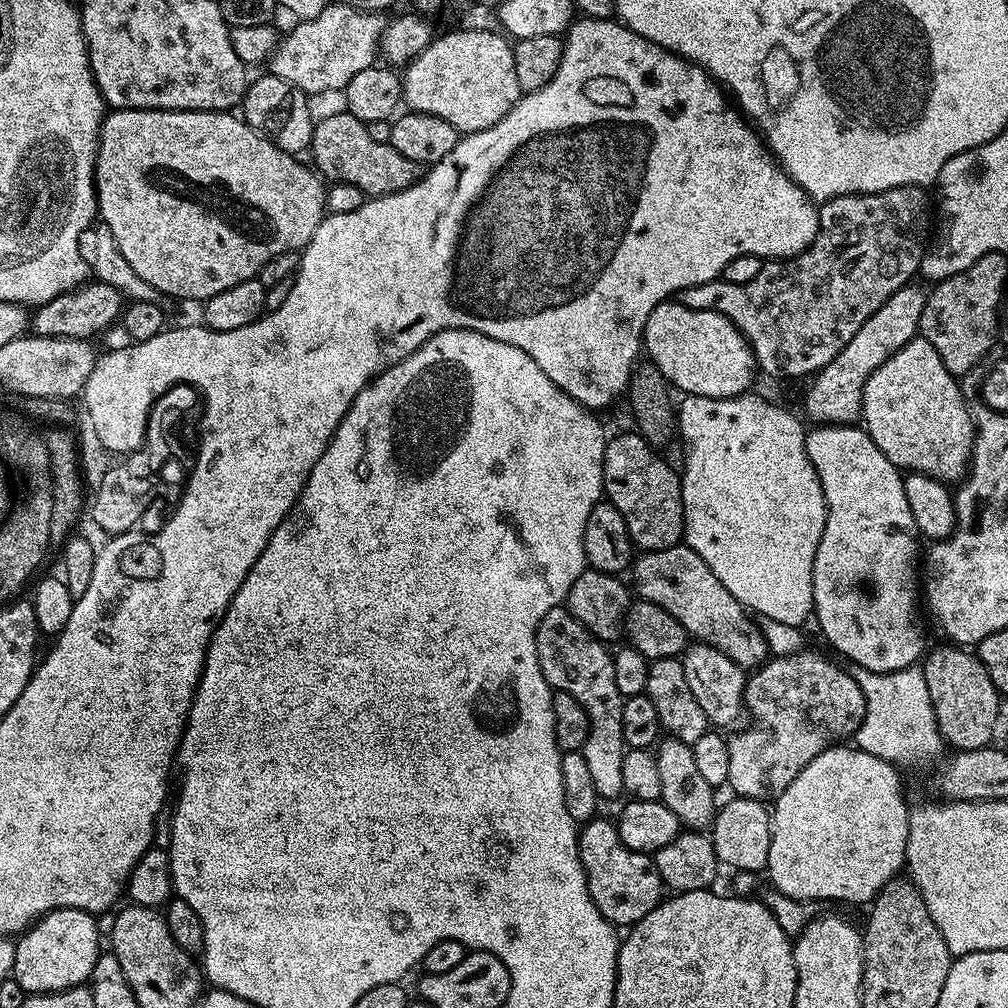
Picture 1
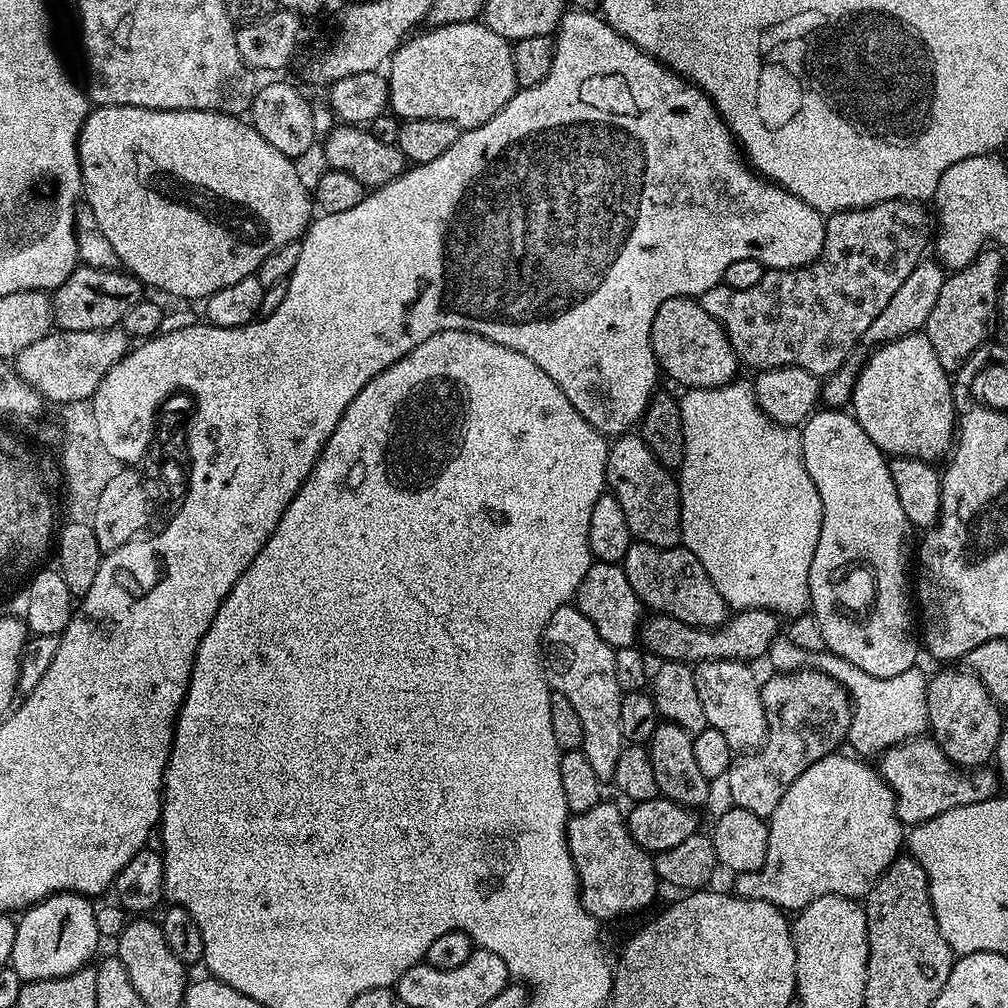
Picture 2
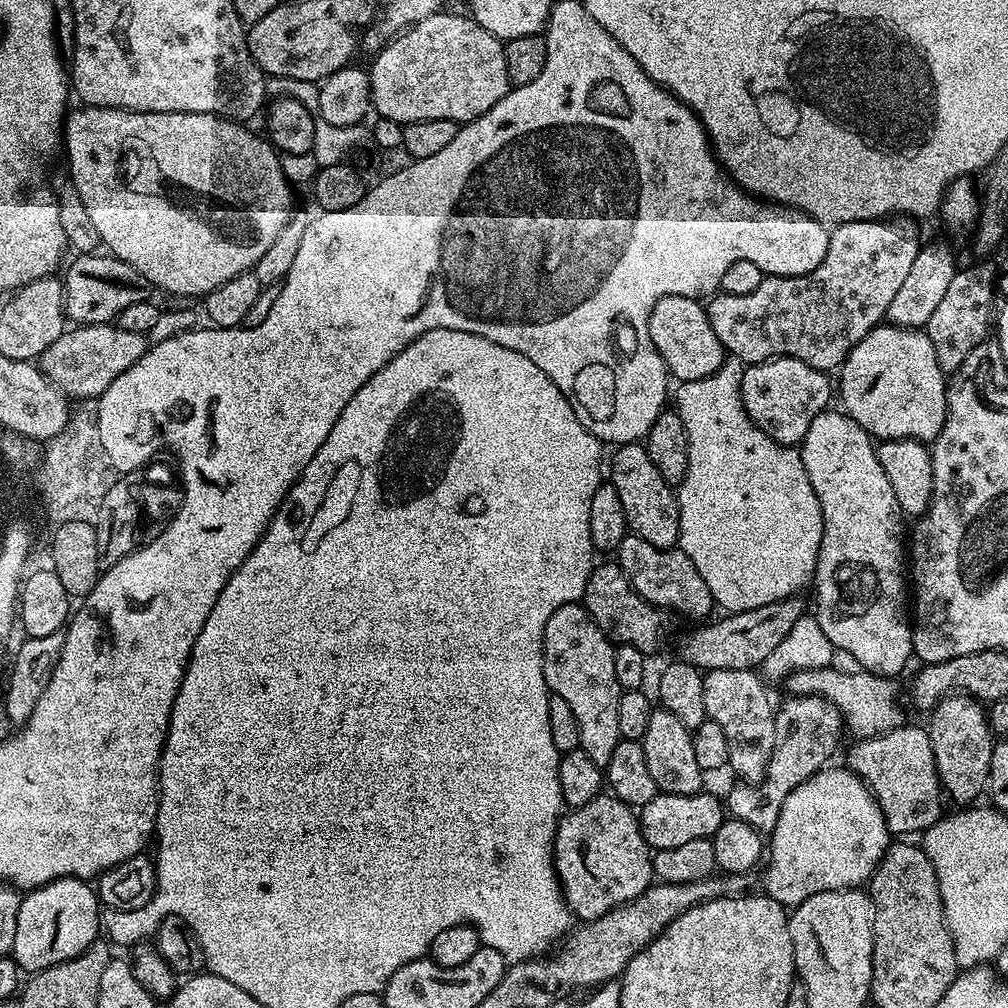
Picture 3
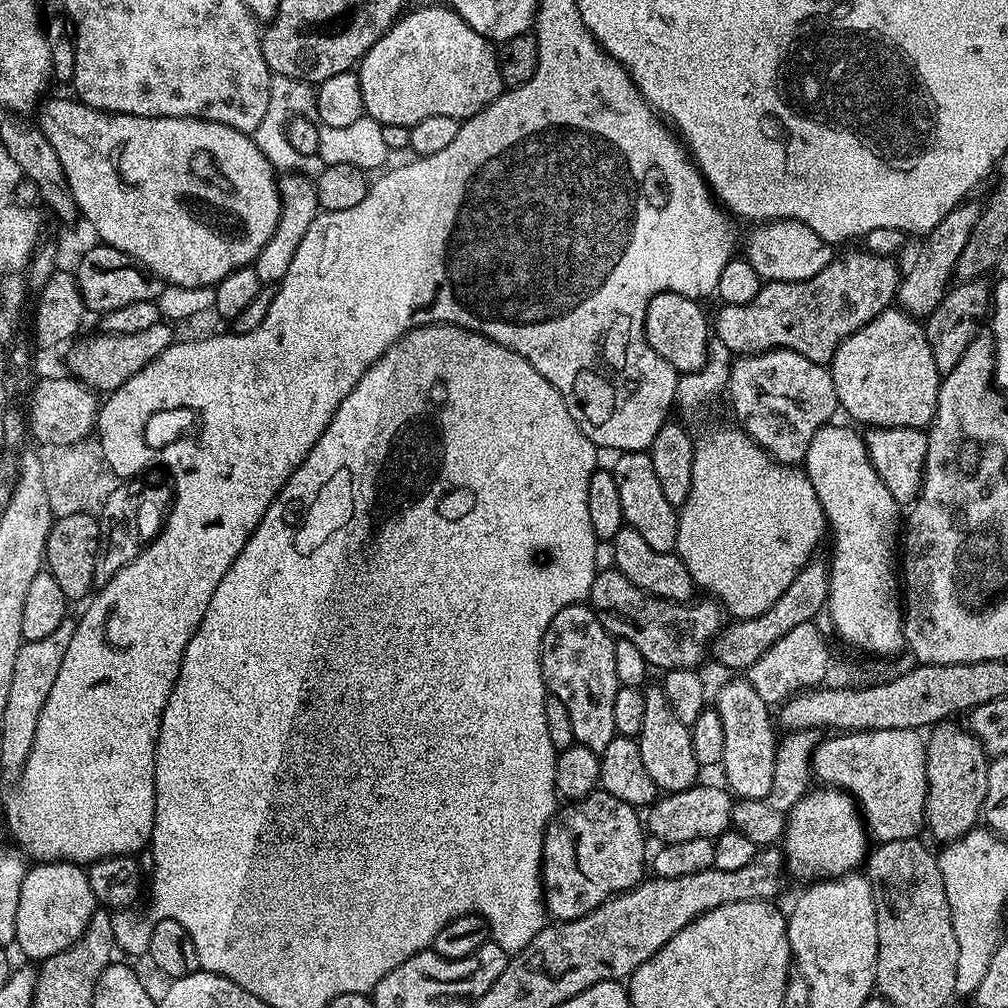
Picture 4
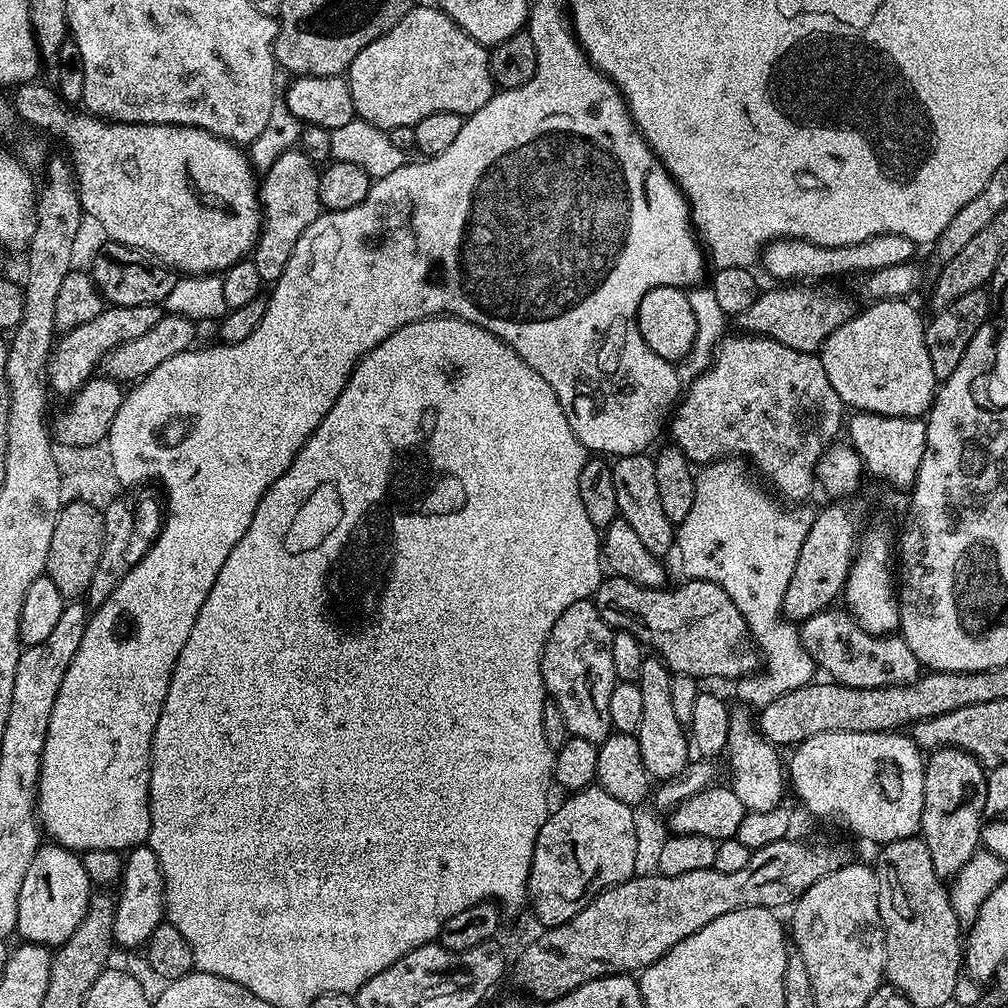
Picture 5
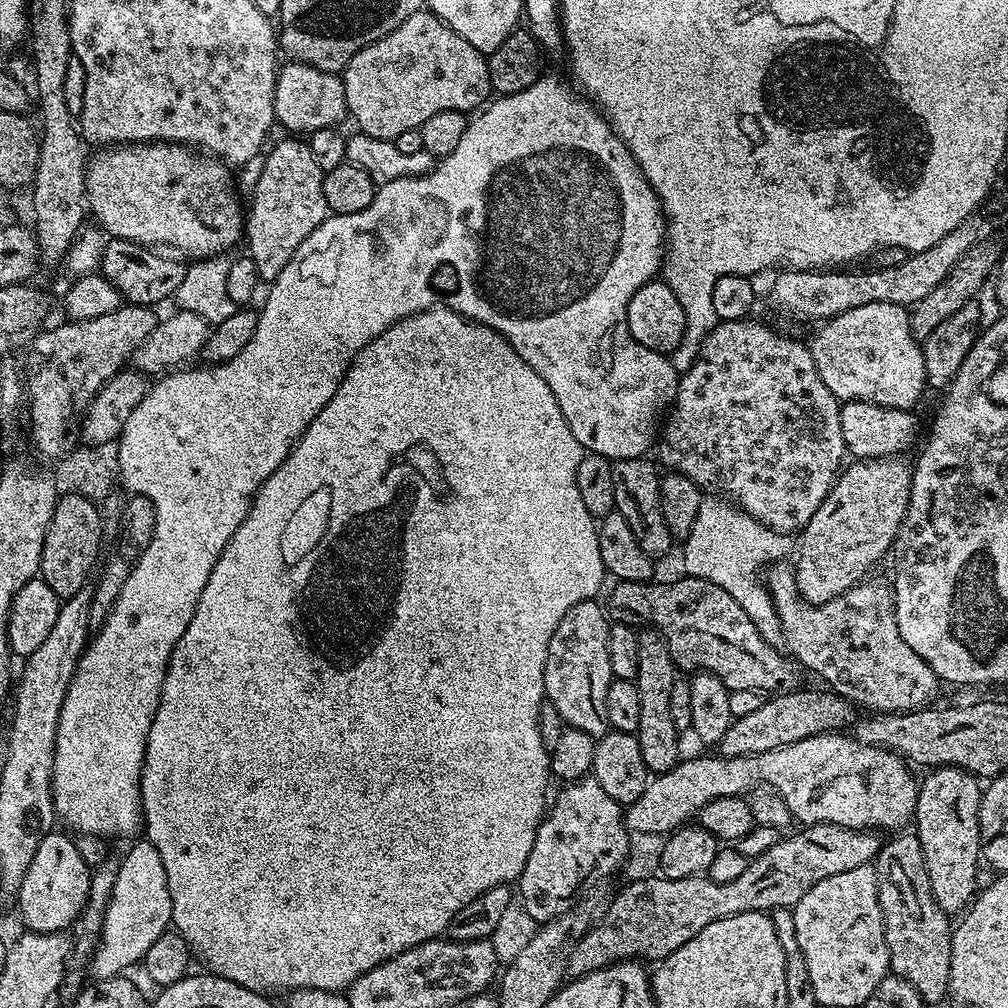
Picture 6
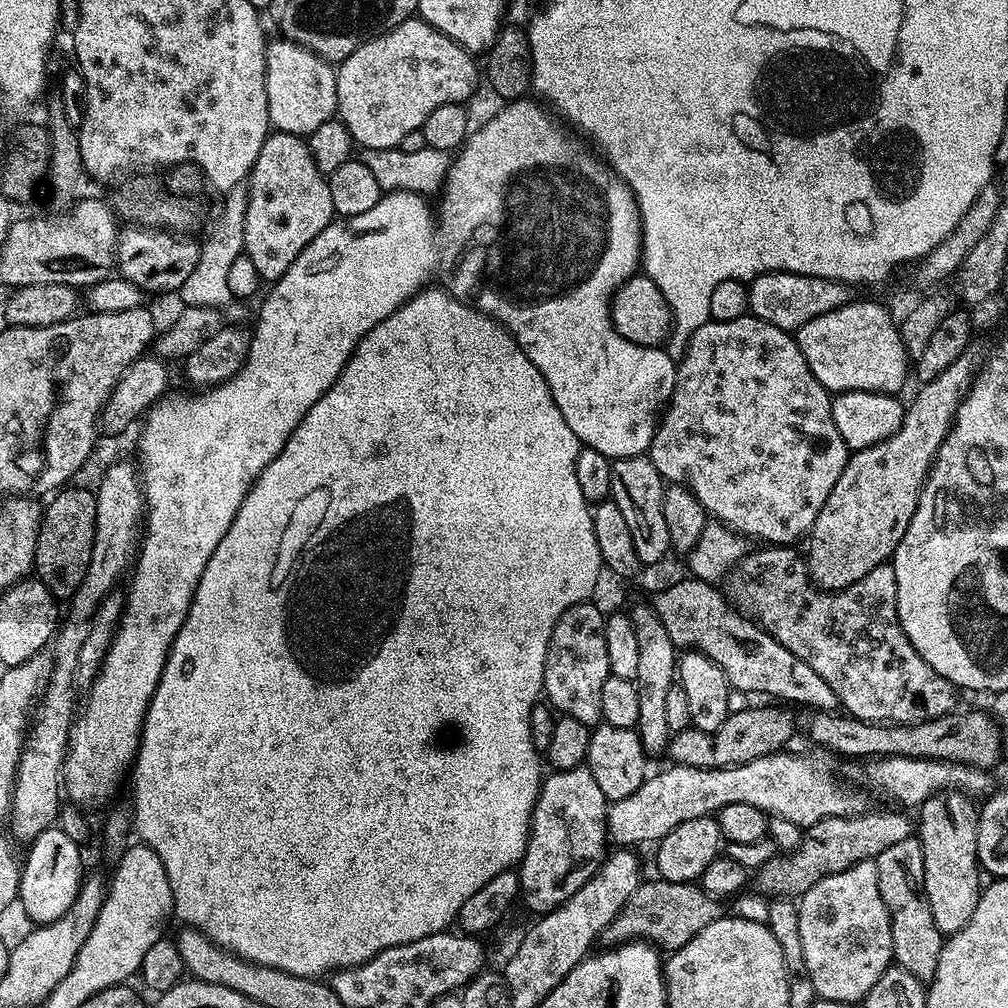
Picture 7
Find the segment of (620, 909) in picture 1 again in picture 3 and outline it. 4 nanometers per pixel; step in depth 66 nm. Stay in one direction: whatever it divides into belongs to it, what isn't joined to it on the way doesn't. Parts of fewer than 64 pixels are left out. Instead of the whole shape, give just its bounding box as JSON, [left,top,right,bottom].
[552,794,654,921]

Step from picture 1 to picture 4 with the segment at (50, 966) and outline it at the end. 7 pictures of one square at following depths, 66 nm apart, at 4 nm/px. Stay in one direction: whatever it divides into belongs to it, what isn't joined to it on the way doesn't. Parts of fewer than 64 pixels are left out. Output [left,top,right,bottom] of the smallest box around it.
[15,862,98,962]

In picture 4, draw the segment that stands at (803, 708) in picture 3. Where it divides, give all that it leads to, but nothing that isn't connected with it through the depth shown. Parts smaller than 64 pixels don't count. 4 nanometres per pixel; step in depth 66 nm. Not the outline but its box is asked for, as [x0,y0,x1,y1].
[731,728,818,846]

